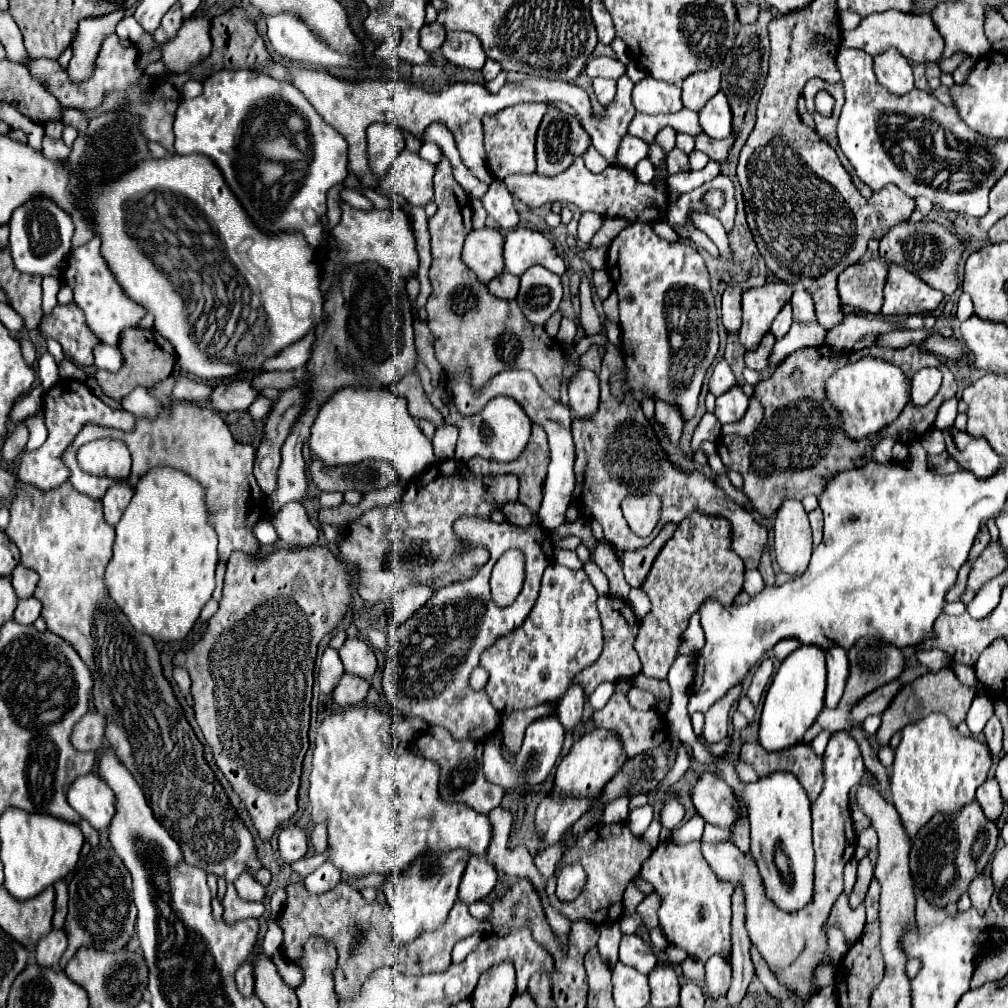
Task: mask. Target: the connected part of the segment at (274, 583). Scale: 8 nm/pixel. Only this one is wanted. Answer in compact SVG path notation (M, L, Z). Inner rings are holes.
M326 546L278 550L264 560L234 552L226 566L224 592L218 612L210 618L202 640L186 652L176 652L172 664L186 668L192 678L196 722L214 752L214 762L246 806L262 840L270 840L276 828L298 812L298 788L304 754L310 748L310 700L312 670L318 642L332 632L350 612L352 574Z

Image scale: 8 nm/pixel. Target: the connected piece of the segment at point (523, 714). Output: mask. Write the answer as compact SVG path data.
M552 702L540 704L532 710L520 710L520 712L514 712L514 714L504 714L502 724L500 724L502 734L504 734L504 746L516 754L520 744L522 744L526 726L532 724L534 720L542 718L542 716L548 716L548 714L554 714Z

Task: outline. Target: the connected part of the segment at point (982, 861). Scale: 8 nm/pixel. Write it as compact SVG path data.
M978 802L966 804L958 816L948 816L948 814L936 814L924 828L918 830L916 838L912 840L912 850L910 850L910 872L916 890L936 908L946 908L950 902L958 902L960 896L968 890L968 884L974 880L974 876L980 876L984 866L988 864L990 856L996 850L998 842L998 828L996 822L988 820L980 808Z

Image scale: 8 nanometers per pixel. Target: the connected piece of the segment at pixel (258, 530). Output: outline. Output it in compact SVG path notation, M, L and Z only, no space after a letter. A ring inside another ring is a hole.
M260 520L256 526L254 526L254 536L258 538L258 542L260 544L276 544L278 542L278 534L274 532L274 528L272 528L272 522L270 520Z

